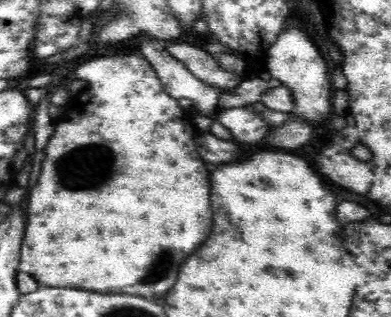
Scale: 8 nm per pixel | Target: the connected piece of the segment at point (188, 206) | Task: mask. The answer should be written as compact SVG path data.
M136 54L100 56L88 64L82 64L76 70L78 80L88 82L88 90L74 96L68 104L65 104L64 118L54 126L56 134L50 137L45 146L45 158L38 182L29 193L29 203L26 211L26 228L21 242L20 269L26 270L41 285L46 287L62 286L62 288L82 288L90 292L124 292L124 294L140 294L140 296L154 299L166 294L178 276L178 266L192 256L198 246L208 238L212 230L212 212L210 212L210 172L206 170L206 164L198 156L196 140L194 140L194 126L190 122L189 114L180 107L179 99L172 98L164 92L162 83L152 68L152 65L144 58Z

